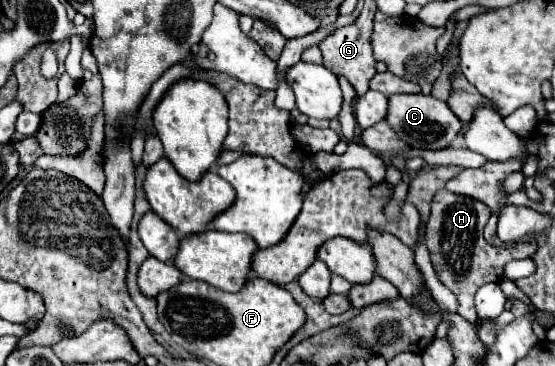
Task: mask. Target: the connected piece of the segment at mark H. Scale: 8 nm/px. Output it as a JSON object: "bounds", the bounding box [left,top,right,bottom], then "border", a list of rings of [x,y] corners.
{"bounds":[426,189,538,323],"border":[[[438,189],[432,199],[432,211],[426,225],[426,247],[430,251],[432,267],[444,287],[448,287],[456,299],[458,309],[456,313],[464,317],[470,323],[478,321],[476,307],[474,307],[474,295],[476,291],[494,281],[502,281],[504,265],[512,259],[526,259],[532,257],[538,249],[536,239],[532,241],[518,241],[512,247],[494,247],[484,241],[482,229],[488,221],[490,209],[482,201],[476,201],[466,195],[456,195],[446,189]]]}

